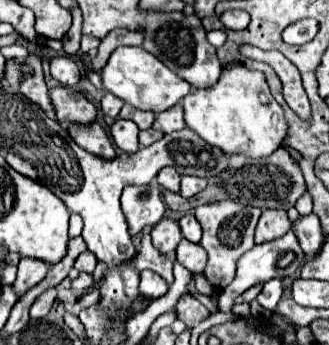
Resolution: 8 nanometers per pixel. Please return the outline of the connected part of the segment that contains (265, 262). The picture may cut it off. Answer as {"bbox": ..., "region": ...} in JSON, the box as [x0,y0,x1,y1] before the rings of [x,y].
{"bbox":[219,231,303,311],"region":[[[289,231],[287,235],[283,235],[281,239],[263,243],[263,245],[255,245],[251,251],[247,251],[239,261],[237,261],[237,275],[231,281],[231,285],[227,289],[221,291],[219,295],[219,309],[221,311],[231,311],[231,305],[235,303],[235,297],[239,297],[241,293],[245,293],[247,289],[251,289],[257,283],[267,283],[269,279],[283,279],[283,277],[291,277],[299,271],[299,267],[303,267],[303,251],[297,243],[297,237],[293,231]]]}

